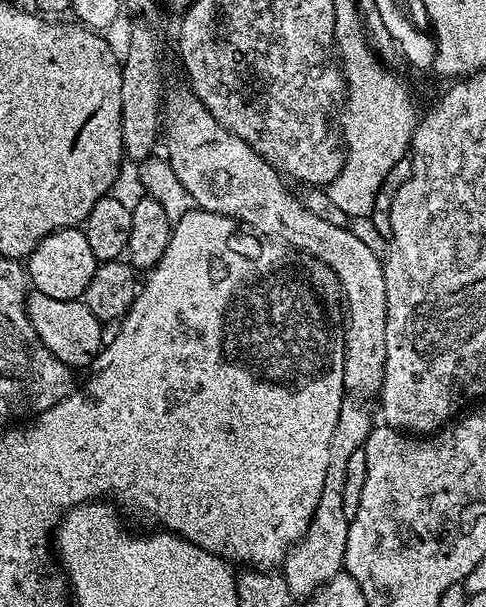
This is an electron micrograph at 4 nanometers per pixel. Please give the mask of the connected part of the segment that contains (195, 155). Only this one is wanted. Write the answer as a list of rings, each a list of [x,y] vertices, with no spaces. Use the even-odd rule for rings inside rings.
[[[189,86],[174,87],[164,97],[164,147],[166,143],[165,158],[169,160],[172,170],[176,173],[177,180],[184,185],[191,194],[195,208],[220,213],[230,219],[244,224],[247,220],[254,223],[255,227],[261,227],[262,231],[278,232],[296,243],[305,244],[316,251],[318,255],[330,264],[334,270],[338,270],[346,291],[349,292],[350,308],[354,311],[354,322],[351,323],[349,364],[344,365],[344,381],[347,388],[355,391],[359,396],[377,396],[382,389],[384,381],[384,361],[386,360],[386,322],[388,321],[388,293],[384,289],[384,269],[382,259],[361,239],[353,235],[349,226],[342,228],[336,225],[330,226],[322,216],[309,212],[297,194],[295,196],[285,187],[283,176],[268,162],[263,155],[257,155],[250,144],[246,143],[236,133],[224,129],[212,113],[199,99]]]

